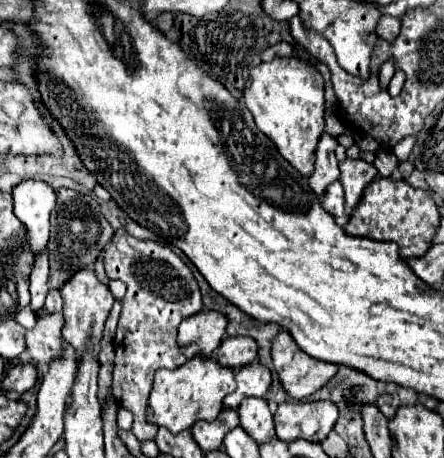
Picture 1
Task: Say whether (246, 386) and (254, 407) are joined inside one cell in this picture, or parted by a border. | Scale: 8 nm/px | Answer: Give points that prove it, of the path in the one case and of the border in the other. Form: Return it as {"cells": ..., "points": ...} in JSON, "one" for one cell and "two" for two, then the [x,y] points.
{"cells":"two","points":[[237,411],[239,409],[239,406],[241,405],[241,402],[246,400],[247,398],[267,398]]}

